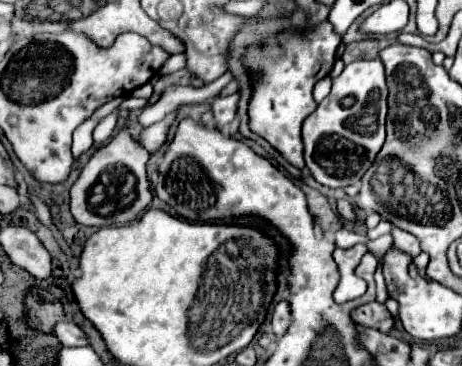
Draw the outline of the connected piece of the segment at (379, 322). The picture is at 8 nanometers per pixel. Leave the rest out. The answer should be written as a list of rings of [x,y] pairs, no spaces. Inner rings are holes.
[[[377,301],[365,303],[357,307],[351,315],[353,315],[353,321],[361,327],[371,327],[381,333],[389,333],[393,329],[393,317],[383,303],[377,303]]]

